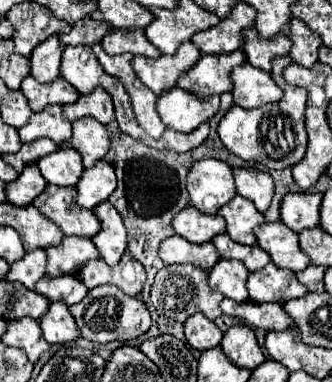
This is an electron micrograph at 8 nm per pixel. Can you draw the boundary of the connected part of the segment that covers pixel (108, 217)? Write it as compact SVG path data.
M103 201L101 205L97 205L93 209L93 213L101 221L101 231L95 237L91 237L91 241L97 247L99 257L107 265L117 265L117 261L123 257L123 253L127 249L125 225L123 225L117 209L109 201Z

